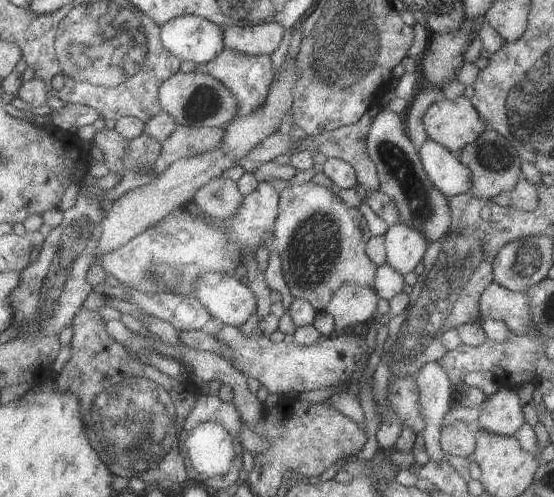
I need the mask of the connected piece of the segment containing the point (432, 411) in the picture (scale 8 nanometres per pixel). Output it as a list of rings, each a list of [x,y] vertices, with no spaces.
[[[435,362],[425,363],[413,376],[417,387],[417,403],[425,428],[421,433],[425,442],[425,454],[429,461],[441,463],[449,457],[439,447],[443,418],[452,408],[454,387],[449,383],[445,371]]]

